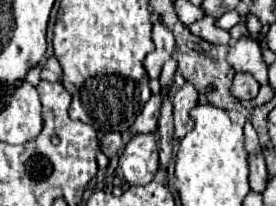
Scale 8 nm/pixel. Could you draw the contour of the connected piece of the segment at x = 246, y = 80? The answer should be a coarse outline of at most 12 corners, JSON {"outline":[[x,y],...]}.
{"outline":[[236,74],[232,94],[252,100],[260,84],[250,74]]}

